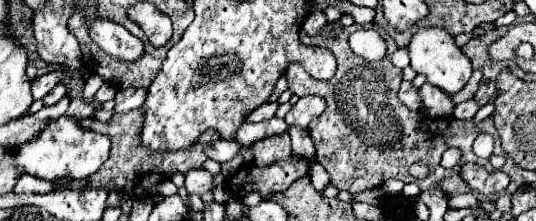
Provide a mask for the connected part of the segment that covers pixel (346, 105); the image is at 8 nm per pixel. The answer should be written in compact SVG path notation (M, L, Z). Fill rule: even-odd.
M328 23L316 37L308 37L304 31L300 31L300 41L304 43L304 45L320 45L320 47L326 47L326 49L330 49L332 53L334 53L334 57L336 57L336 61L338 61L338 69L336 69L336 75L330 79L330 81L316 81L316 79L312 79L306 71L304 71L304 67L302 65L290 65L288 69L286 69L286 79L288 79L288 87L290 87L290 91L292 93L296 93L298 97L304 97L304 95L318 95L318 97L322 97L324 101L326 101L326 109L324 109L324 113L322 115L318 115L316 119L312 119L310 121L310 125L308 125L308 133L310 133L310 137L312 137L312 141L314 141L314 147L316 147L316 159L320 161L320 165L330 173L330 177L332 177L332 185L334 187L338 187L338 189L344 189L344 191L348 191L348 193L362 193L362 191L366 191L366 189L374 189L374 187L380 187L386 179L402 179L404 183L412 183L412 177L408 175L408 165L412 165L414 161L426 161L428 165L432 165L432 177L428 179L422 179L422 181L416 181L416 185L422 189L422 191L426 191L428 187L440 187L446 195L458 195L458 193L468 193L468 191L464 191L464 181L460 181L460 175L458 175L458 171L460 171L460 167L452 167L452 169L444 169L442 165L440 165L440 157L442 157L442 153L444 153L444 149L450 149L450 147L458 147L460 151L462 151L462 161L482 161L482 159L478 159L474 153L472 153L472 143L474 143L474 139L480 135L480 133L494 133L494 139L496 139L496 149L500 147L500 139L498 139L498 135L496 135L496 127L494 127L494 121L492 121L492 115L488 117L488 119L484 119L484 121L480 121L480 123L474 123L474 121L460 121L460 119L454 119L454 117L448 117L448 119L426 119L426 117L420 117L420 113L418 111L410 111L404 103L400 103L398 101L398 87L400 87L400 83L402 83L402 71L400 69L396 69L394 65L392 65L392 61L388 61L388 59L384 59L384 61L366 61L366 59L362 59L362 57L358 57L352 49L350 49L350 45L348 45L348 33L353 33L356 29L360 29L360 27L356 27L357 24L350 25L349 27L342 27L339 23ZM332 31L336 31L338 33L338 37L334 39L334 37L330 37L330 33Z

